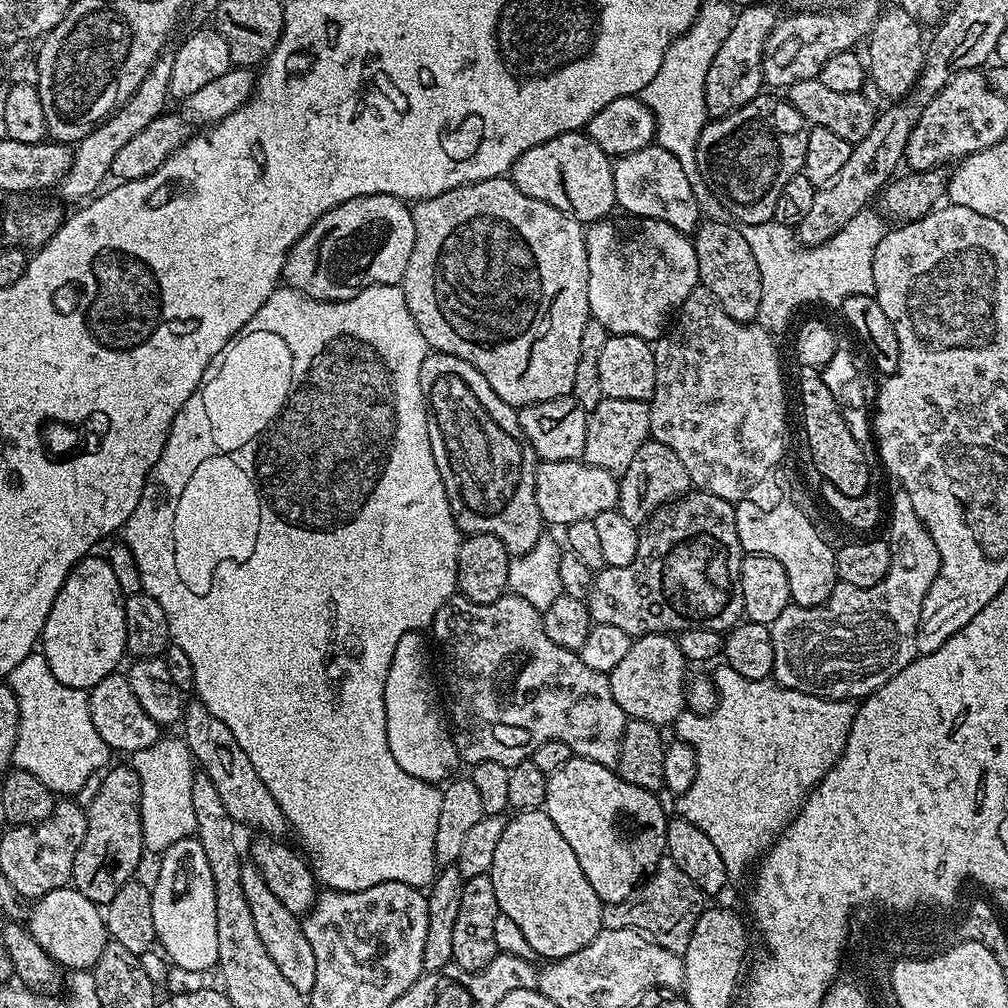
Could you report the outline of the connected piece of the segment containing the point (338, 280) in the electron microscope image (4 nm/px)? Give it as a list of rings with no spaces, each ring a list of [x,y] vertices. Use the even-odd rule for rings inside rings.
[[[374,194],[334,206],[288,251],[283,283],[315,300],[349,300],[375,284],[400,284],[414,250],[411,207],[397,196]]]

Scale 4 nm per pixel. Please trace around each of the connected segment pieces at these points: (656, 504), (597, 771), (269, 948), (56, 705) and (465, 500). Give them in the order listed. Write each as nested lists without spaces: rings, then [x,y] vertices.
[[[649,438],[642,446],[638,446],[638,454],[630,461],[630,466],[619,477],[620,489],[616,508],[637,526],[644,525],[656,511],[673,500],[685,495],[693,487],[690,474],[686,474],[686,466],[682,466],[678,454],[670,450],[670,446],[662,446],[662,442]]]
[[[573,755],[566,766],[550,773],[543,811],[548,813],[550,822],[558,826],[558,834],[566,838],[570,850],[574,850],[574,858],[578,858],[586,882],[594,886],[594,894],[598,894],[604,904],[627,900],[642,881],[656,871],[658,862],[666,855],[666,826],[670,816],[662,810],[657,793],[626,782],[619,772],[593,760]]]
[[[251,862],[242,866],[242,890],[250,902],[250,914],[254,917],[254,927],[258,929],[258,938],[262,938],[262,946],[266,946],[266,954],[270,954],[274,966],[278,966],[279,972],[285,976],[286,982],[290,982],[290,986],[294,986],[294,990],[305,994],[315,992],[318,974],[316,952],[310,950],[310,942],[306,942],[301,917],[290,914],[290,910],[278,902],[277,896],[270,894],[262,874],[258,874]]]
[[[33,650],[29,656],[22,658],[22,662],[18,662],[18,666],[14,666],[12,673],[6,677],[6,683],[12,693],[16,695],[20,711],[20,725],[12,755],[13,761],[56,760],[54,788],[60,794],[76,794],[72,792],[82,791],[92,775],[95,777],[101,770],[109,767],[110,749],[106,742],[102,742],[102,734],[98,734],[98,730],[94,726],[94,718],[90,718],[88,692],[83,688],[62,686],[62,682],[58,682],[58,678],[54,678],[54,674],[50,674],[50,666],[46,662],[43,651]]]
[[[429,351],[422,362],[420,381],[430,417],[430,446],[434,450],[438,474],[442,474],[442,486],[446,486],[454,522],[464,534],[494,534],[494,538],[506,546],[509,557],[526,554],[542,537],[542,521],[538,501],[534,499],[538,457],[526,434],[522,434],[517,409],[502,402],[502,398],[490,390],[490,382],[486,382],[470,362],[462,362],[462,358],[454,358],[445,352]]]

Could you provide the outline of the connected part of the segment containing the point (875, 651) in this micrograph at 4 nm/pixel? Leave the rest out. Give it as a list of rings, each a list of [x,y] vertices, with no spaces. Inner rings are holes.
[[[902,490],[897,491],[892,500],[892,517],[888,520],[886,539],[890,550],[890,570],[878,586],[859,588],[837,583],[832,589],[832,597],[825,604],[807,608],[791,603],[770,625],[774,642],[772,676],[781,688],[793,688],[827,700],[856,702],[890,682],[898,670],[910,666],[910,662],[916,659],[916,627],[922,614],[922,602],[930,586],[934,586],[934,578],[938,578],[940,555],[928,527],[918,518],[910,498]]]

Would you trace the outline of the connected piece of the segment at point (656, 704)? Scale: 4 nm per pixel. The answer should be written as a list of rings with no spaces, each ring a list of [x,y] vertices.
[[[671,635],[635,637],[622,662],[607,673],[610,694],[614,694],[614,702],[622,706],[624,715],[633,720],[645,720],[657,726],[675,725],[677,718],[686,710],[684,667],[686,661],[682,650]]]

